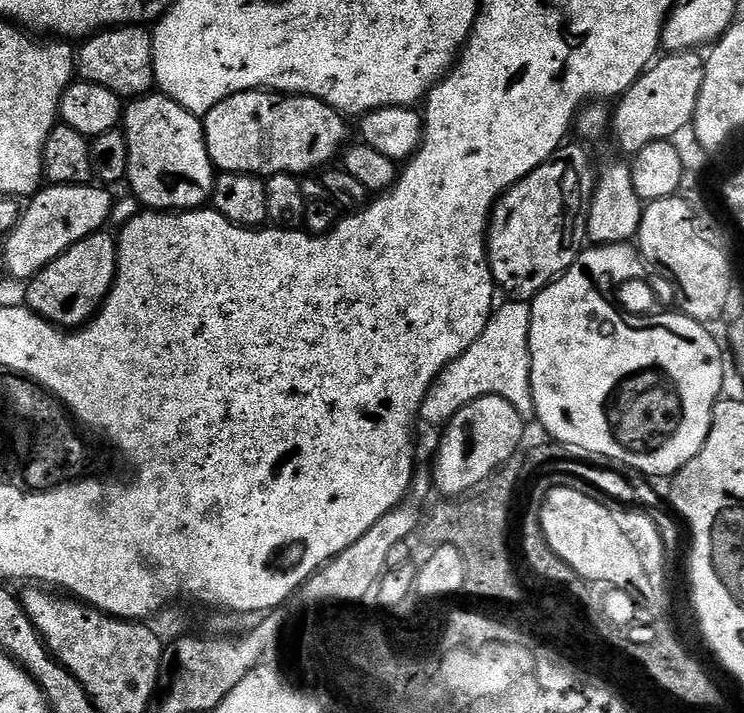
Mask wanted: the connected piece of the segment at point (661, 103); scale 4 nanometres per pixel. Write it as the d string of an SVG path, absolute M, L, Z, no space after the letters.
M699 51L673 52L659 57L644 75L639 76L634 86L619 97L614 108L614 116L620 119L620 148L629 154L641 152L650 142L672 140L680 131L687 129L692 123L692 115L698 106L698 94L702 90L705 57Z

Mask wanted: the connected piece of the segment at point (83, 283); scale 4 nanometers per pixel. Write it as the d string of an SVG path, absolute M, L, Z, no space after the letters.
M101 230L82 238L54 262L50 262L37 276L27 281L27 307L51 324L65 330L75 330L88 323L103 304L116 277L116 240Z

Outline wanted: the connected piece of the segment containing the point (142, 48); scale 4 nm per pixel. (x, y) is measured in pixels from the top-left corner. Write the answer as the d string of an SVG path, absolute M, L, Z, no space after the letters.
M117 26L103 29L85 39L81 48L74 52L74 68L80 80L85 80L98 86L106 86L121 98L139 98L147 96L153 91L156 79L154 78L154 62L152 61L152 33L144 26Z

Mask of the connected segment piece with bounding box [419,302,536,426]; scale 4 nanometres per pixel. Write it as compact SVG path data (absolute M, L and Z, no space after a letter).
M504 302L504 304L495 309L492 317L488 320L486 330L482 330L482 334L478 338L478 342L474 342L474 346L470 346L470 350L466 350L466 354L459 356L454 362L450 362L443 370L442 374L438 374L438 378L430 386L430 390L424 399L424 405L420 408L419 419L424 420L428 424L447 425L449 420L454 418L454 414L458 414L458 410L465 408L470 402L474 402L483 396L497 396L506 402L510 402L510 406L514 406L514 410L518 410L518 414L526 422L536 420L536 411L534 410L534 394L532 393L532 383L530 382L530 310L531 303L528 302Z

